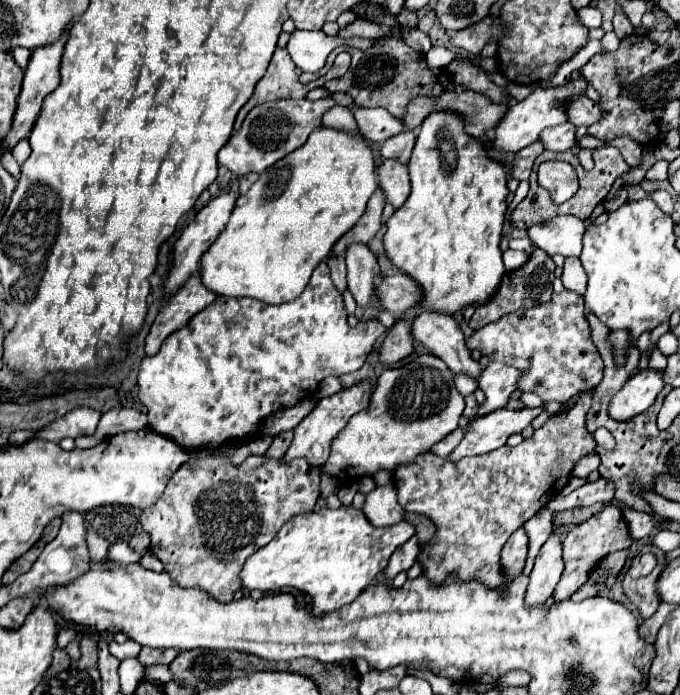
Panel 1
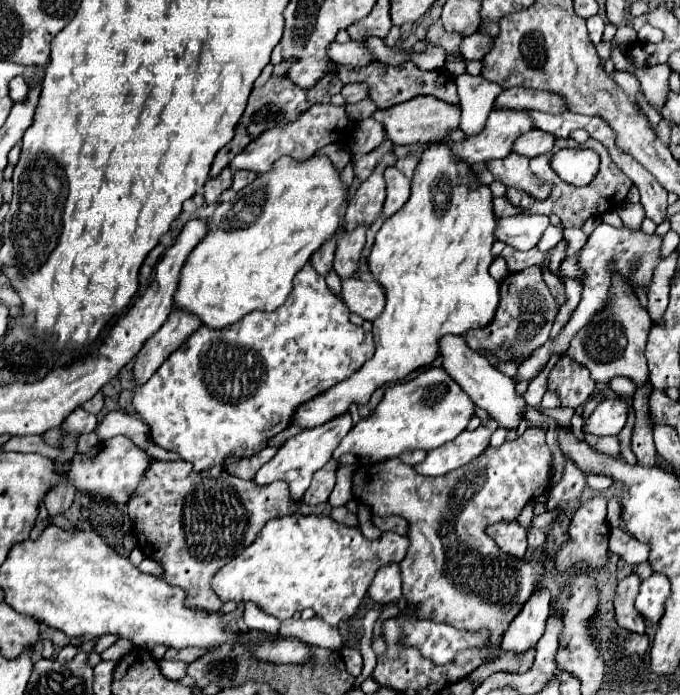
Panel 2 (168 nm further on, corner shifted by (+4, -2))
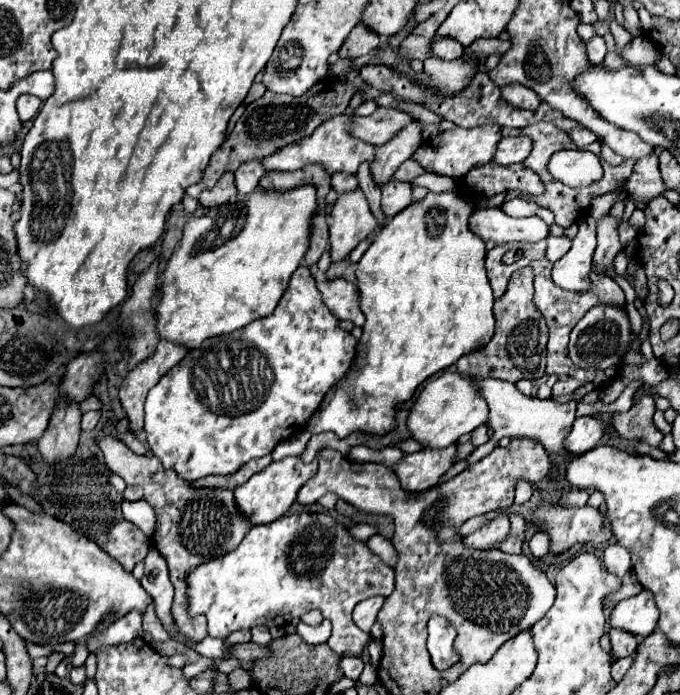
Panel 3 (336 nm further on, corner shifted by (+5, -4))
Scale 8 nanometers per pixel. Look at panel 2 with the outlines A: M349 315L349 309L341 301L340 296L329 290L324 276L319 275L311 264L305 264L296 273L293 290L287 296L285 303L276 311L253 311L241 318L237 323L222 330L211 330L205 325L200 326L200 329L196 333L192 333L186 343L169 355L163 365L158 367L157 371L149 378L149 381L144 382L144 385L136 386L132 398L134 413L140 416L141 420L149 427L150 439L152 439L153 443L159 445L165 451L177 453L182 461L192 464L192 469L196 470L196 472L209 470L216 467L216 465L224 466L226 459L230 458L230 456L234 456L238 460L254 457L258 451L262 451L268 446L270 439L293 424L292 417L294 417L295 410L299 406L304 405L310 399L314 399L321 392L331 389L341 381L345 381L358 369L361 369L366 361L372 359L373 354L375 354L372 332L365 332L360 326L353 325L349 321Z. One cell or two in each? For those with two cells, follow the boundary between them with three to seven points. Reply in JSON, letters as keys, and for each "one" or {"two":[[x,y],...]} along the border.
{"A":"one"}

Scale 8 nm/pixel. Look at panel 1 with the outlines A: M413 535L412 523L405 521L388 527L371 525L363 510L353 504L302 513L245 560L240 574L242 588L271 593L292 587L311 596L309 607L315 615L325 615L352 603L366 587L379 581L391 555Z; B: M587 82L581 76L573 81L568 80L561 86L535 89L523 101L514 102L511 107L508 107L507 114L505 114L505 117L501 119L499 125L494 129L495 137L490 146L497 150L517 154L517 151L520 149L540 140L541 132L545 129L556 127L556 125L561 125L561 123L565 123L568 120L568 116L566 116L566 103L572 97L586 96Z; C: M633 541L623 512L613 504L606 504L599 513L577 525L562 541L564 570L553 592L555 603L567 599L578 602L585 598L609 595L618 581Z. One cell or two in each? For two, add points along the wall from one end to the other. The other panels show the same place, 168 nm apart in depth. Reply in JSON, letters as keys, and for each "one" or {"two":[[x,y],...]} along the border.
{"A":"one","B":"one","C":{"two":[[627,548],[613,550],[602,558],[587,573],[585,580],[570,598]]}}

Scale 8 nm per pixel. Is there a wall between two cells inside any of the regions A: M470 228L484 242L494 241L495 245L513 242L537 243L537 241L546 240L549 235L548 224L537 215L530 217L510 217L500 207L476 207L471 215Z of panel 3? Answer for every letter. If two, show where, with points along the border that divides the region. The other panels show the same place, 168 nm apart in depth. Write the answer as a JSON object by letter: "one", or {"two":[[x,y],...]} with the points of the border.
{"A":"one"}

